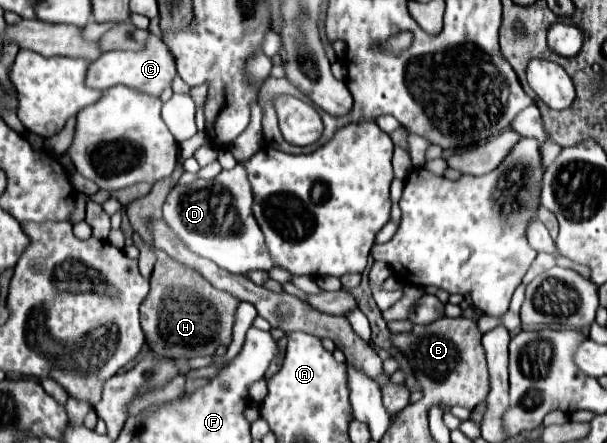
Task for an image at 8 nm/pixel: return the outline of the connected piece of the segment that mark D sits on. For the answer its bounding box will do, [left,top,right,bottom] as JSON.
[163,165,273,275]

